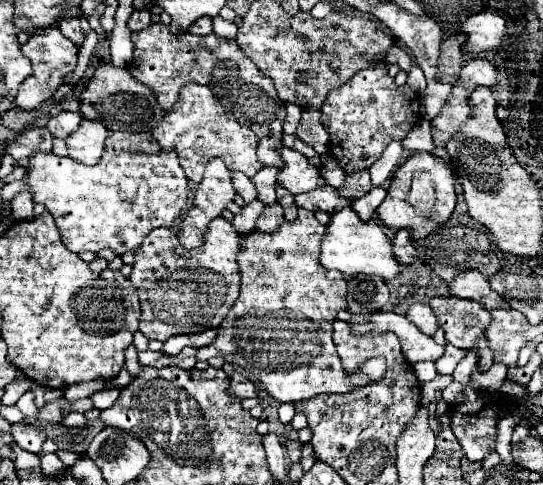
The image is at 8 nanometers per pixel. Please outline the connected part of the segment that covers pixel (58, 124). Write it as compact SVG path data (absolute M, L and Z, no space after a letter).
M64 111L56 117L52 117L48 121L48 131L54 135L54 137L60 137L60 139L66 139L70 133L74 133L74 129L78 127L78 123L82 123L84 117L80 113L72 113L72 111Z

